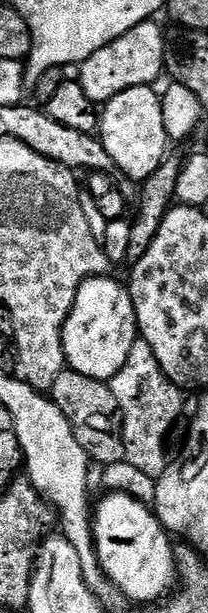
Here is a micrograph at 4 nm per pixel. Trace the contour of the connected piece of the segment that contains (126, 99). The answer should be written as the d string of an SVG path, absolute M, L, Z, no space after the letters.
M132 86L103 106L99 120L99 136L105 151L112 157L115 168L122 171L136 183L156 171L167 158L166 130L164 129L164 109L159 92L153 86Z

